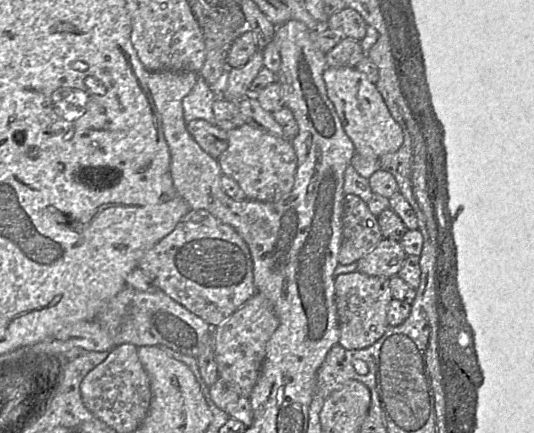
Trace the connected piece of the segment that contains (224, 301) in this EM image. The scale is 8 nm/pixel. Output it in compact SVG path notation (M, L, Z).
M203 209L190 210L172 232L143 255L138 267L150 277L153 287L159 288L211 328L222 324L257 293L254 285L253 261L247 244L232 226L222 223Z

